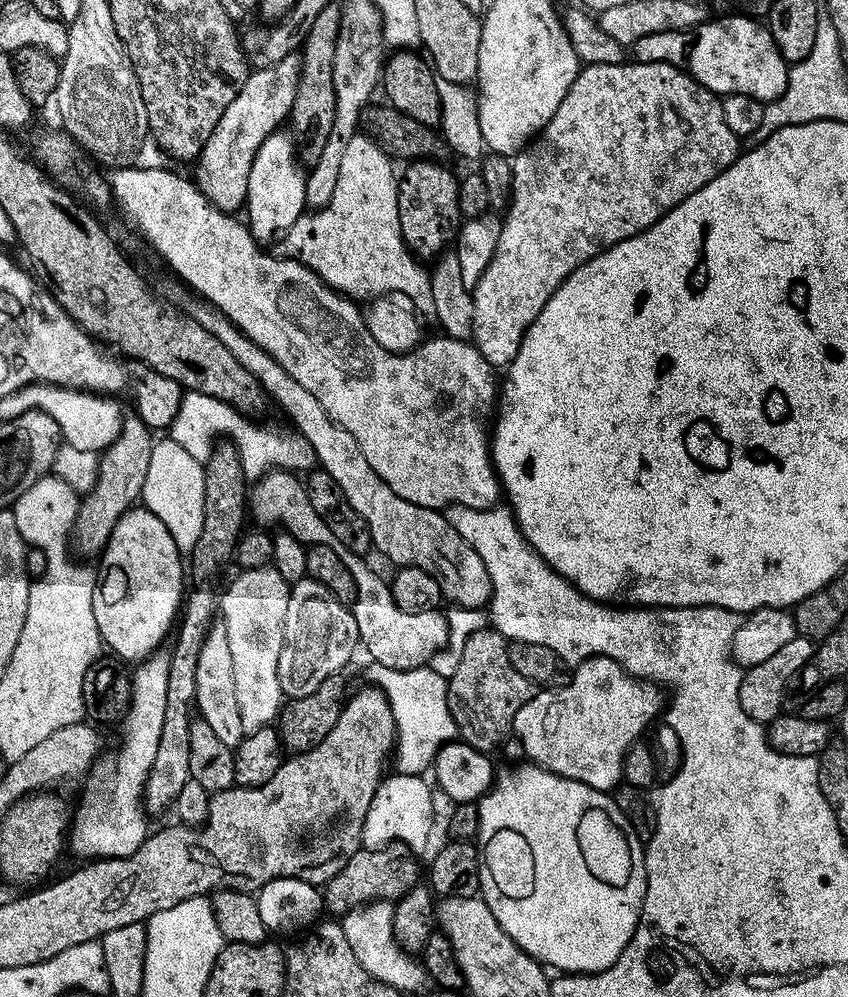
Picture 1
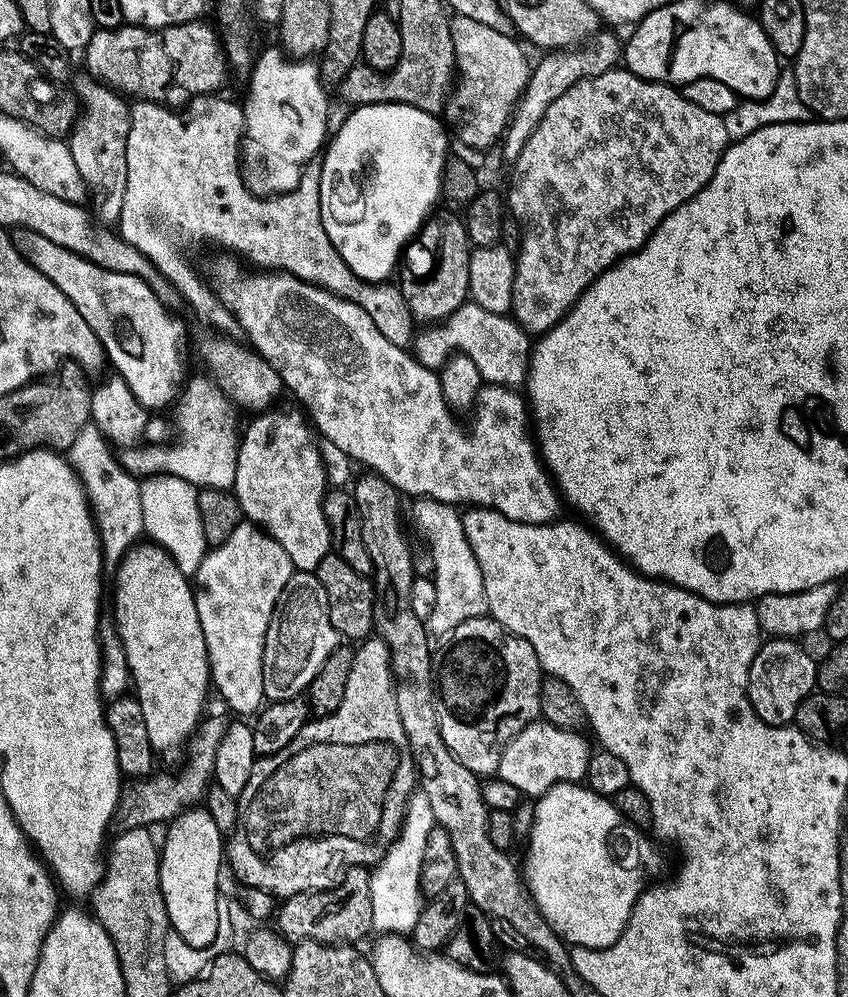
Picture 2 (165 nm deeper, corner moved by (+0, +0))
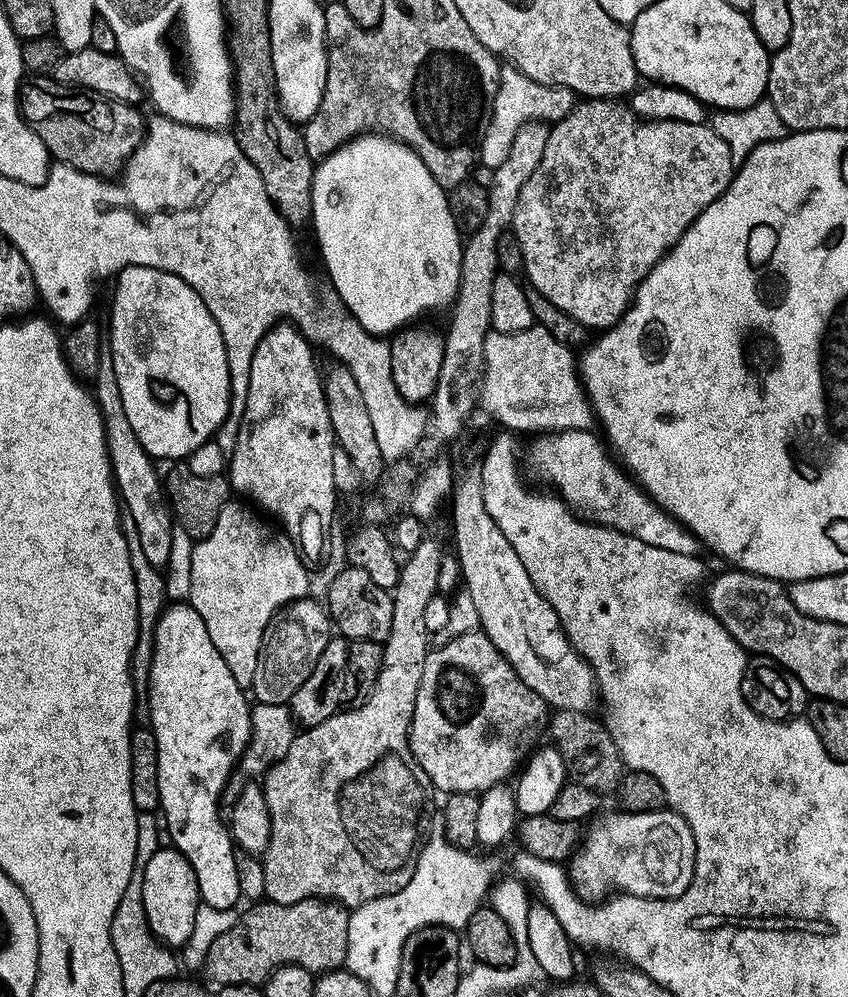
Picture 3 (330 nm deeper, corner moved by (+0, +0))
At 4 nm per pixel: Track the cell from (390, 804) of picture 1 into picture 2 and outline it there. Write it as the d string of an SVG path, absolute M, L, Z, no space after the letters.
M413 791L404 809L404 819L400 821L400 833L368 877L368 902L372 906L372 926L377 933L408 934L420 921L420 910L426 903L420 891L422 853L426 850L426 838L434 827L437 822L426 794Z

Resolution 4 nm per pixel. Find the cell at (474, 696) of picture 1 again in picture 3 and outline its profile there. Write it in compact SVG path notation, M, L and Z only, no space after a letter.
M484 631L453 636L444 643L448 644L433 647L424 660L424 677L414 706L408 741L423 775L430 784L432 779L434 787L441 788L444 794L481 794L495 784L503 785L504 779L513 775L522 758L533 751L532 743L539 738L540 732L542 736L550 719L550 708L537 692L520 681L520 675Z

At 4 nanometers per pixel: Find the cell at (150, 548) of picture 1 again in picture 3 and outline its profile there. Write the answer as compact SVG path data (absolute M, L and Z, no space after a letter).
M169 603L156 619L156 631L152 634L152 665L150 666L149 687L146 695L148 701L148 716L150 727L154 738L158 742L158 794L160 795L159 811L164 812L164 820L162 816L162 824L166 829L166 836L170 839L171 847L190 862L190 866L196 875L196 889L200 891L200 899L205 904L217 907L218 910L226 910L227 908L235 909L237 903L241 903L242 897L238 890L238 870L236 869L237 853L234 851L232 843L232 833L228 830L225 817L220 817L220 795L224 792L224 787L228 784L228 779L232 776L232 767L241 763L242 757L248 750L248 745L252 739L252 708L248 704L249 697L246 695L245 689L240 687L238 682L234 682L234 674L230 674L230 666L226 666L226 662L222 658L222 654L218 654L218 646L214 646L214 642L210 642L210 630L206 630L206 622L202 622L202 618L198 614L198 610L192 608L191 603Z

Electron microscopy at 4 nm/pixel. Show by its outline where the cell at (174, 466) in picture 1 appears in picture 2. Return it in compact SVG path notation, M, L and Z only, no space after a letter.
M173 475L145 477L140 485L145 535L171 554L178 570L189 578L196 574L208 551L200 508L197 506L197 491L195 485Z

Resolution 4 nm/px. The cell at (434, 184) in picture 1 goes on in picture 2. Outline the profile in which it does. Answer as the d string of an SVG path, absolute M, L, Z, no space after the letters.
M437 211L424 221L420 231L404 246L398 287L404 295L408 313L420 326L444 321L469 299L470 243L465 221L458 215Z

